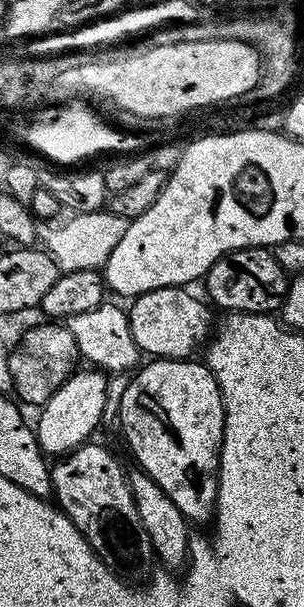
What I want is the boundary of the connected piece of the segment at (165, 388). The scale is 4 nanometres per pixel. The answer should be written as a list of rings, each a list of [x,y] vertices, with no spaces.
[[[162,357],[150,360],[150,365],[142,364],[129,378],[119,412],[121,433],[137,460],[136,464],[151,475],[163,491],[167,491],[167,499],[183,511],[190,523],[210,522],[214,518],[217,478],[221,472],[221,446],[225,444],[225,398],[219,391],[217,375],[209,370],[204,360],[195,360]]]

